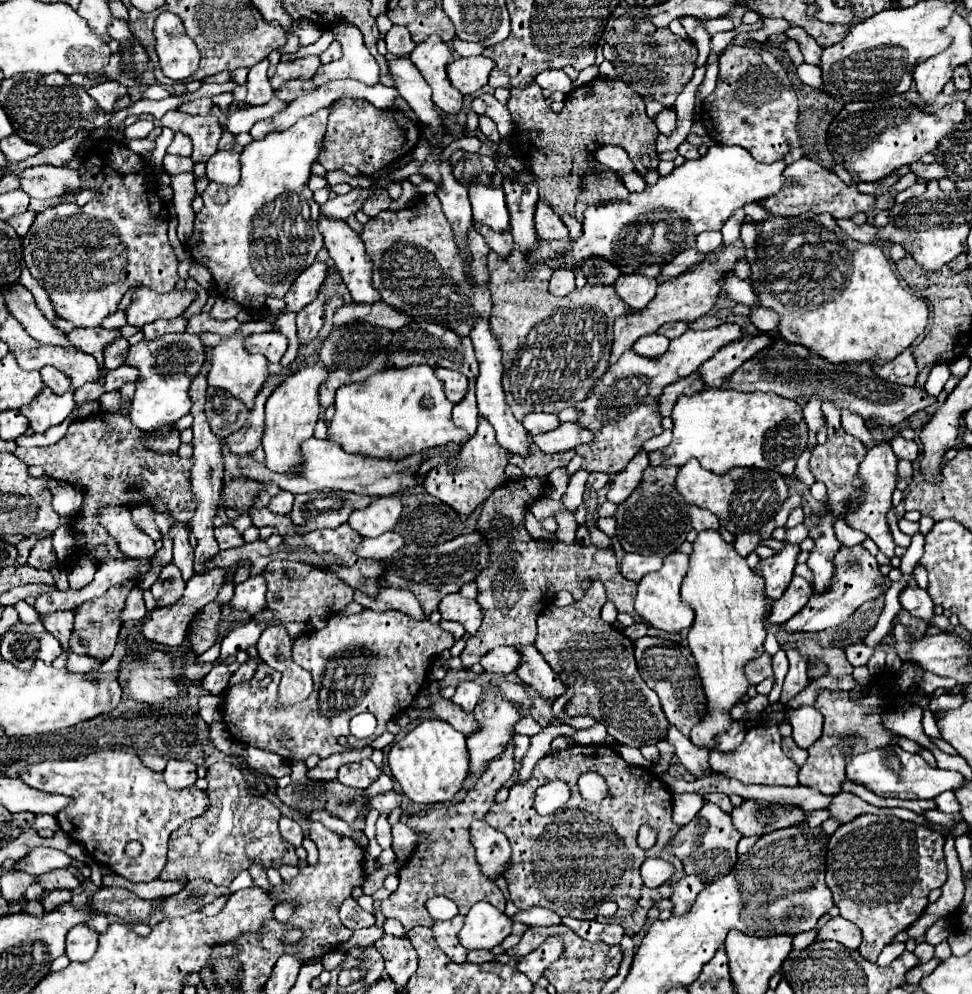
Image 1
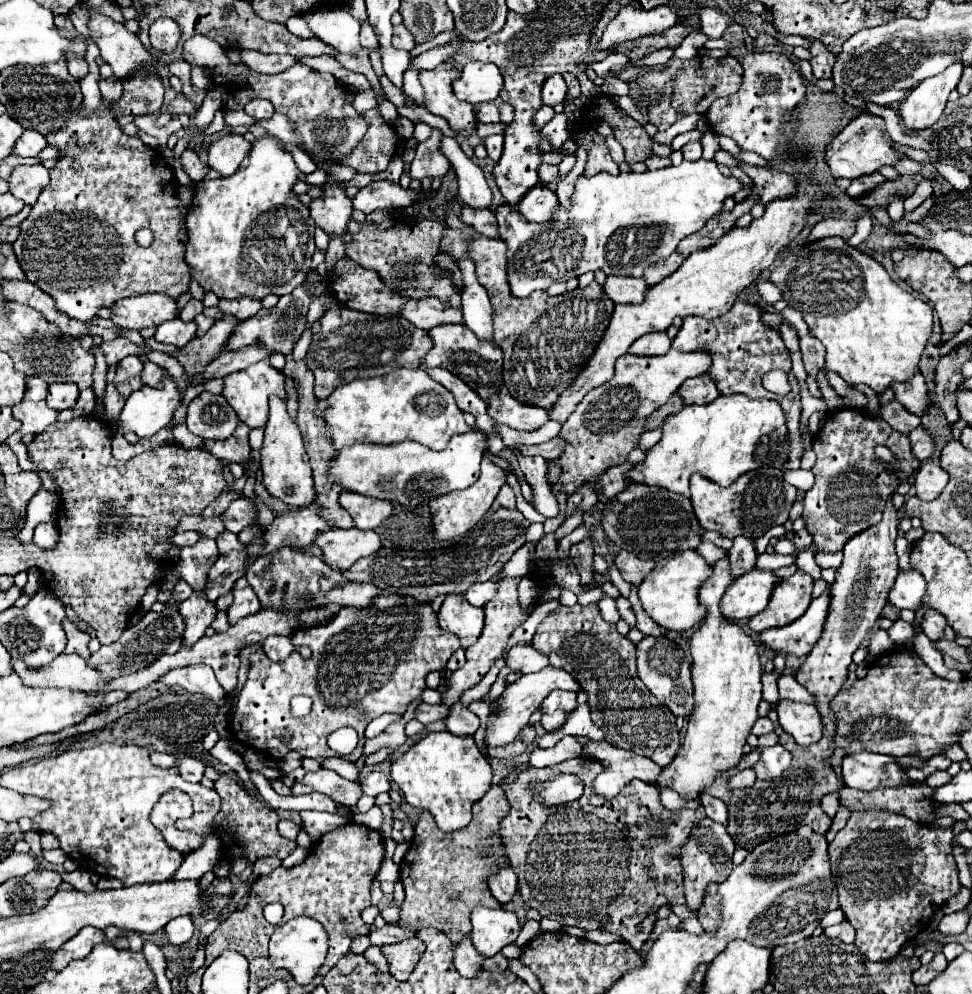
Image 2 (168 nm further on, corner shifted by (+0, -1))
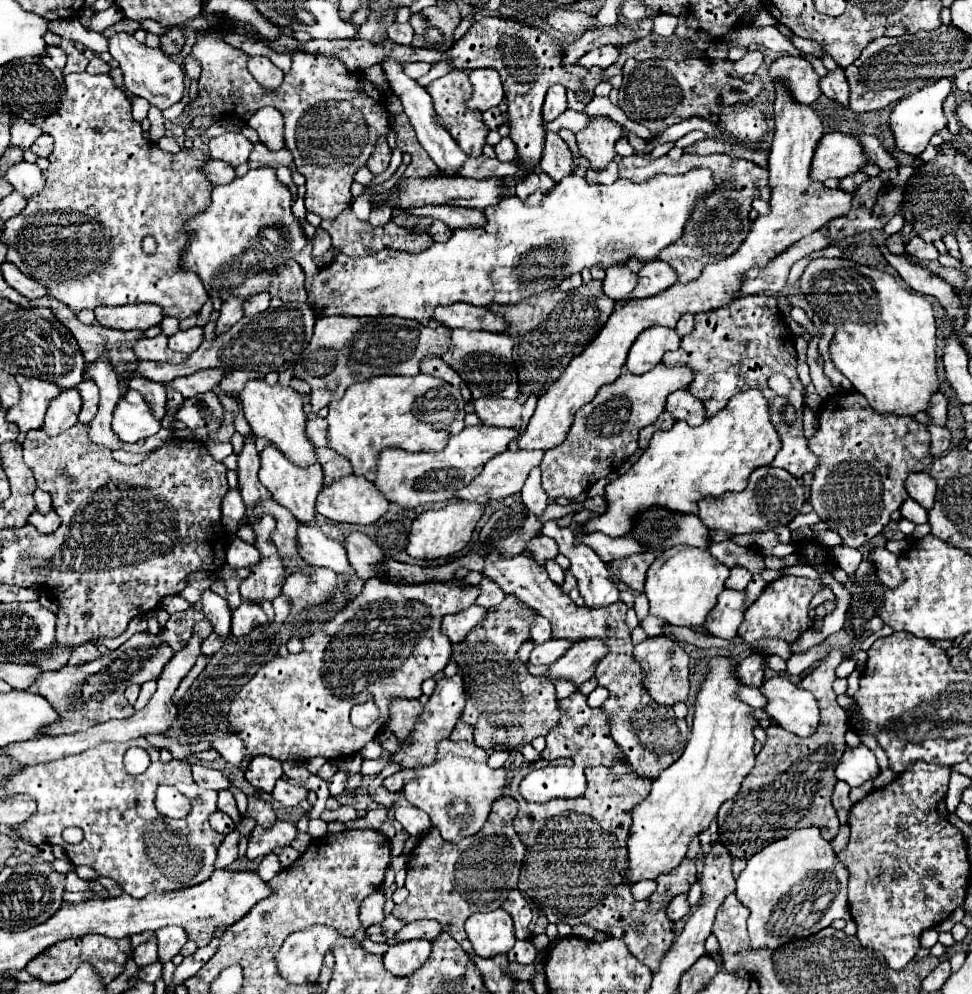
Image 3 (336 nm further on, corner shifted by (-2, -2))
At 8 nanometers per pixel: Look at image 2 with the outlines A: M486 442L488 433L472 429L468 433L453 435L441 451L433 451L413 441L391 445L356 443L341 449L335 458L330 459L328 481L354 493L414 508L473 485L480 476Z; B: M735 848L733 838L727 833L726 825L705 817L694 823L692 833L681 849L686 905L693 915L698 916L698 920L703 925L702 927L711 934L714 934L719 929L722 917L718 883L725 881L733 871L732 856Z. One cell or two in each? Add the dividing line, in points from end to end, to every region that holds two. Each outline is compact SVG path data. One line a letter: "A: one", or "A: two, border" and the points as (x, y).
A: one
B: two, border (717, 884), (713, 881), (707, 886), (702, 905), (697, 910), (698, 915)

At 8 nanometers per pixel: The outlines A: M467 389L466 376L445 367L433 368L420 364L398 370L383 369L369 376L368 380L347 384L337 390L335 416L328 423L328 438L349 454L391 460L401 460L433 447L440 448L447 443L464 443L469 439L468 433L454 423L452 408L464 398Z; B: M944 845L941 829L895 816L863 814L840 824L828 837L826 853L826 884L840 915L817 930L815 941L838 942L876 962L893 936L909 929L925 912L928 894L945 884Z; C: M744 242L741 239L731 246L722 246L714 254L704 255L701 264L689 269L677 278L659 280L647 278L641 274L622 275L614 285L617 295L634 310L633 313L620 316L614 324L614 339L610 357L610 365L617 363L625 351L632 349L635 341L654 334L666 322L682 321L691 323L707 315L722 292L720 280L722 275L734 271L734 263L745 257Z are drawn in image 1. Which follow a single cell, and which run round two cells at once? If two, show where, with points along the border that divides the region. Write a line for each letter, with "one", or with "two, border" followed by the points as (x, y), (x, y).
A: two, border (436, 368), (434, 372), (444, 388), (444, 394), (453, 404)
B: two, border (839, 915), (851, 921), (860, 930), (861, 941), (858, 949)
C: two, border (659, 280), (654, 298), (642, 309), (634, 311)

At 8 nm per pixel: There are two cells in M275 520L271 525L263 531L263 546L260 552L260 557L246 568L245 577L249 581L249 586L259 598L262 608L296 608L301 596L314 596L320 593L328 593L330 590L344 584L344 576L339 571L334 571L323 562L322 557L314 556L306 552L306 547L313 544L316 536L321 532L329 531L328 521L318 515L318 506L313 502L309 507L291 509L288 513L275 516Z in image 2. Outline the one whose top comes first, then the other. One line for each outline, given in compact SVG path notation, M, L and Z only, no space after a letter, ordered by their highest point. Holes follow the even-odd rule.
M313 502L309 507L291 509L288 513L275 516L271 525L263 531L263 546L260 556L272 553L284 546L306 549L313 544L316 536L329 531L328 521L318 515L318 506Z
M296 546L280 547L272 553L258 557L253 565L246 568L245 577L259 598L262 608L296 608L301 596L328 593L345 582L342 573L326 565L322 557L311 555Z

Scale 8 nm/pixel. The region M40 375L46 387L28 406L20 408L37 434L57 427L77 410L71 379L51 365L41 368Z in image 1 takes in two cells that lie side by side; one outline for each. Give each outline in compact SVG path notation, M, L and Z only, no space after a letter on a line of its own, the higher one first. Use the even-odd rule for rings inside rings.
M45 365L44 368L41 368L40 375L45 386L50 388L50 391L54 392L54 394L65 394L69 388L72 388L71 379L54 366Z
M45 387L37 398L28 406L20 408L20 412L28 417L33 432L42 434L46 430L57 427L77 410L74 398L74 388L69 388L65 394L54 394L50 388Z

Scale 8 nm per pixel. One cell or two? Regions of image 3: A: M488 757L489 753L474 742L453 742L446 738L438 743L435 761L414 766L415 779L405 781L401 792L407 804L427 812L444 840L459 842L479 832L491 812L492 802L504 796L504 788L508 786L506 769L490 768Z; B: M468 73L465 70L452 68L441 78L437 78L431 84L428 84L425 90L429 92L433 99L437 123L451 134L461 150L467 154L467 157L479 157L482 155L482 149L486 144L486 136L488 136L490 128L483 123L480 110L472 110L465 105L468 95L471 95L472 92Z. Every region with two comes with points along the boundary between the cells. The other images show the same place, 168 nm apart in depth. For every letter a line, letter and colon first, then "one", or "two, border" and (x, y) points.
A: one
B: one

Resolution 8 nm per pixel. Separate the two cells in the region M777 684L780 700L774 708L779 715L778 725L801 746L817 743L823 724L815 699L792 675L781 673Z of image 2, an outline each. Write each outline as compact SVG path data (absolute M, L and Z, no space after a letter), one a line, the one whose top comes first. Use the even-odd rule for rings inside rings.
M780 674L778 681L778 693L780 699L790 699L795 702L806 702L814 704L815 699L811 696L807 689L800 685L795 677L787 674Z
M780 699L774 708L779 715L778 725L797 744L812 745L822 737L823 724L816 704Z

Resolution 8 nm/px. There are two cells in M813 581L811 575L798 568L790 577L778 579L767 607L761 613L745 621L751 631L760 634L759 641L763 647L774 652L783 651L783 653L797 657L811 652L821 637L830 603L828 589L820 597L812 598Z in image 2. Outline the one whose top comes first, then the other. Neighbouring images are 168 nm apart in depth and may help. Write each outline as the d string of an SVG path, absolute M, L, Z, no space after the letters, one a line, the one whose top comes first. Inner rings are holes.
M798 568L795 574L790 575L790 577L778 579L776 588L773 588L773 594L769 599L769 604L761 613L757 613L757 615L745 621L747 627L751 631L760 634L767 629L785 627L785 625L792 624L793 621L799 619L807 611L812 601L813 581L814 579L811 575Z
M827 589L820 597L812 598L807 611L792 624L762 631L759 635L761 645L774 652L783 651L797 657L809 654L821 637L829 603L830 593Z

